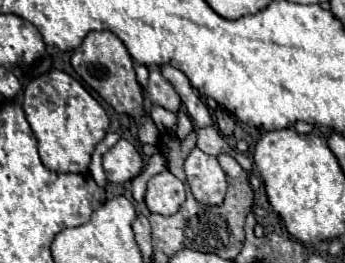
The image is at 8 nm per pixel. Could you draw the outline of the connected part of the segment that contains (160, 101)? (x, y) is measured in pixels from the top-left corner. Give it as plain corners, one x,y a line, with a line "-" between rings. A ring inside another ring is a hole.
152,66
149,69
149,81
146,93
155,105
161,105
161,107
165,107
165,109
169,109
169,111
173,111
173,113
177,113
179,107
183,105
179,93
177,93
177,91
173,89
173,85
157,71
156,66

